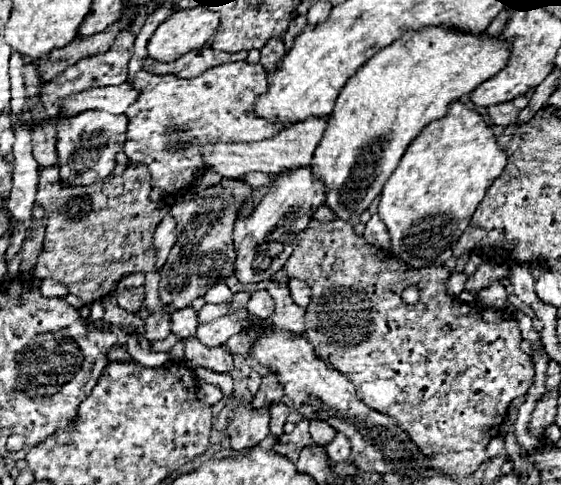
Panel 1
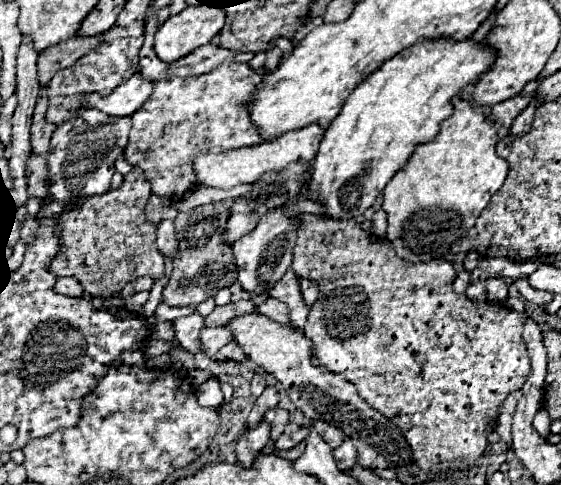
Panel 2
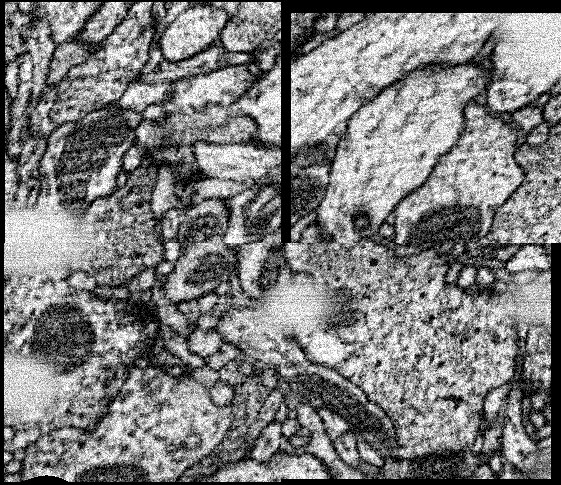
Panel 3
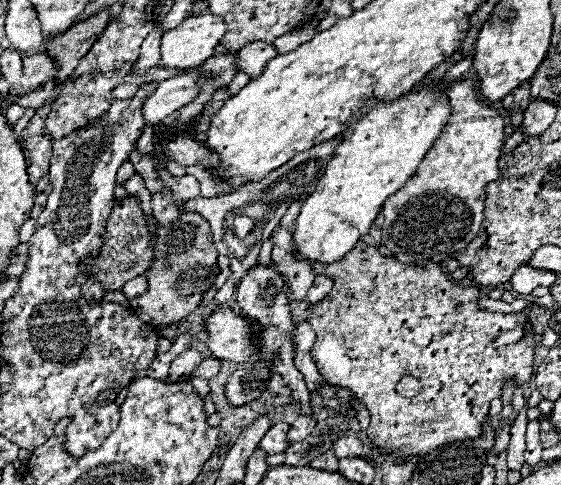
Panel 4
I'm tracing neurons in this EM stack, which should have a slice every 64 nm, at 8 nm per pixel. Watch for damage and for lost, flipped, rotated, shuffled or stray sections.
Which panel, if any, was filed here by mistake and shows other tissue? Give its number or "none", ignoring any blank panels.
none

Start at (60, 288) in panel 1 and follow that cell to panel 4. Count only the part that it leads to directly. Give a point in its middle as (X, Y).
(94, 292)

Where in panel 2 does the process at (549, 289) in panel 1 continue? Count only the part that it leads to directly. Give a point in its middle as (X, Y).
(556, 281)

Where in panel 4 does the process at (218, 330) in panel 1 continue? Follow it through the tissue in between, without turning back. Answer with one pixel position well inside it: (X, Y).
(185, 363)

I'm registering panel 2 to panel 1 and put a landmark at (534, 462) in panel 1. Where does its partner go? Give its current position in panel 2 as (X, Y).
(528, 462)

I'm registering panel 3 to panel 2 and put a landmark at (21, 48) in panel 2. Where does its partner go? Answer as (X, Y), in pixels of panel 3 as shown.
(34, 45)

